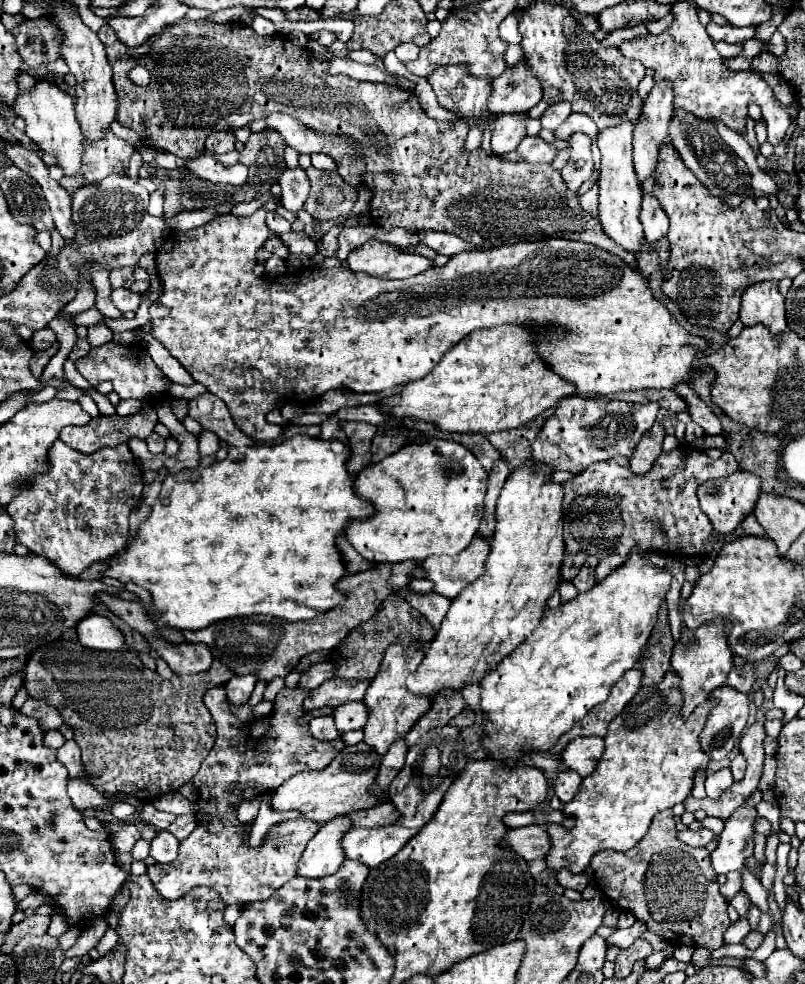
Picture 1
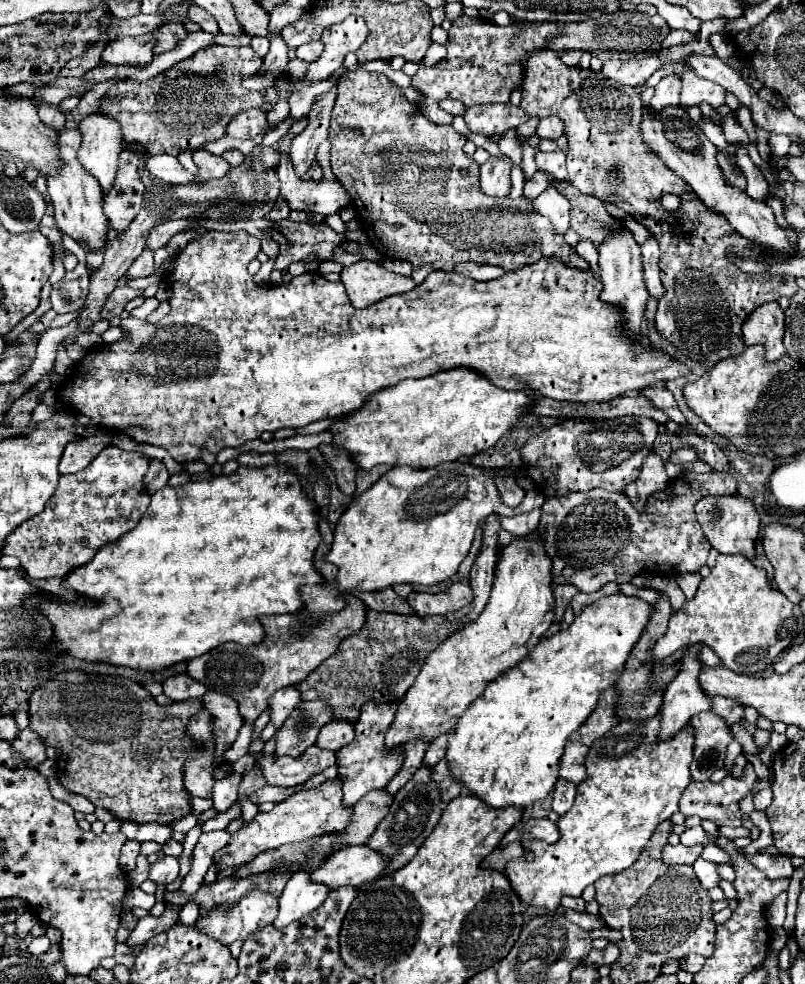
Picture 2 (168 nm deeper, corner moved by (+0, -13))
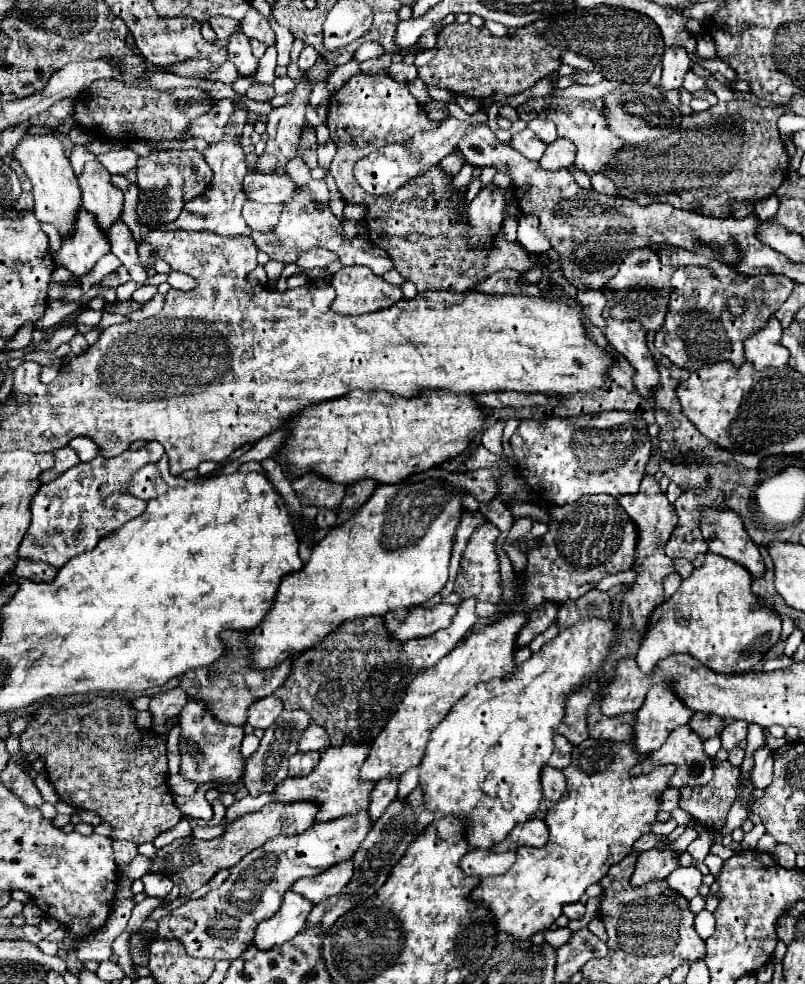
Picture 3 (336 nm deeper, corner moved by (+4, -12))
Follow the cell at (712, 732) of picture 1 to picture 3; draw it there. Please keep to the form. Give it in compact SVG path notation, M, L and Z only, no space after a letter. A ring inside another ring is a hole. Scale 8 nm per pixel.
M685 724L675 728L665 744L641 762L641 768L643 772L651 772L657 766L677 764L679 768L671 778L671 786L703 786L713 776L713 760L705 754L703 744L705 740Z

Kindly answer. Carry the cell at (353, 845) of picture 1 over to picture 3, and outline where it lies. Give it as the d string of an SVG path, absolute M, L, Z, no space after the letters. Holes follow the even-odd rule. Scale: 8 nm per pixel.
M345 860L345 862L335 864L333 868L325 870L321 876L297 880L291 886L291 890L305 896L313 904L317 904L317 902L341 892L341 888L345 888L351 878L353 878L353 860Z

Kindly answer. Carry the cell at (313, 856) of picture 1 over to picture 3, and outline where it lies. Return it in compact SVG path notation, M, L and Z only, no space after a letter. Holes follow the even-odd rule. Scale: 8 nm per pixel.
M287 890L279 912L257 926L257 936L253 938L253 944L265 950L265 948L273 948L273 944L289 942L297 932L305 928L311 908L313 904L309 900L297 896L297 892Z

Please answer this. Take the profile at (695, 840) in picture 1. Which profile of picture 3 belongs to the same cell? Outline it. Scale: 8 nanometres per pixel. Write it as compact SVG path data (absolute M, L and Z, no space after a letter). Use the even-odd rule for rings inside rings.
M687 828L683 832L683 836L679 836L675 842L667 844L663 850L651 848L647 852L641 852L641 856L639 856L637 864L635 864L633 882L635 884L645 884L645 882L651 882L651 880L663 880L663 878L667 878L679 866L681 854L687 850L687 846L697 836L699 834L695 830Z

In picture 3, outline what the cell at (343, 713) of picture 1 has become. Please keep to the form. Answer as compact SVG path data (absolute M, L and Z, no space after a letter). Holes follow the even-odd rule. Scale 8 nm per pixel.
M311 724L309 730L303 732L301 740L299 740L299 750L301 752L311 752L311 750L323 750L329 746L329 734L323 726Z

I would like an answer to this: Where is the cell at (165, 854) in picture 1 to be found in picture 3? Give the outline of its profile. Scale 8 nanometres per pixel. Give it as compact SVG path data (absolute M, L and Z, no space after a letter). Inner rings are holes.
M159 872L145 874L141 878L141 882L145 884L145 894L147 896L157 896L157 898L165 898L173 888L173 880L169 880L169 876L159 874Z

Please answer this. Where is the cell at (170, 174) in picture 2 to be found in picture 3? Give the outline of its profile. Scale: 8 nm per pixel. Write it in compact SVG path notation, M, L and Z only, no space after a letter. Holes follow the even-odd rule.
M121 148L121 150L115 150L115 152L99 154L99 160L103 164L107 164L107 170L111 174L125 174L125 172L137 168L139 154L133 152L131 148Z

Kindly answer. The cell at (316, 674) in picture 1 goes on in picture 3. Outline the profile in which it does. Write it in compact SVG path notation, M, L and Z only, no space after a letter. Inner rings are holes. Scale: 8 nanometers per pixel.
M265 696L261 700L257 700L251 708L249 708L249 718L247 722L253 728L269 728L273 724L273 720L283 712L283 702L277 696Z

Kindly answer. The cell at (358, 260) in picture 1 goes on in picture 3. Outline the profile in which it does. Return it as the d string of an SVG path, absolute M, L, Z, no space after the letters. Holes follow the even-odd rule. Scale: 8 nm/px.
M345 266L331 280L337 298L331 308L343 316L369 314L403 298L399 286L385 282L365 266Z

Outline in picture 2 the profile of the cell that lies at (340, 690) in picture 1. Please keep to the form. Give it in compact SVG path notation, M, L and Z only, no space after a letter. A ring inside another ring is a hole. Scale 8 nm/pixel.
M303 701L277 729L275 755L301 757L301 753L315 743L319 729L329 721L333 721L329 705L323 705L323 701Z

